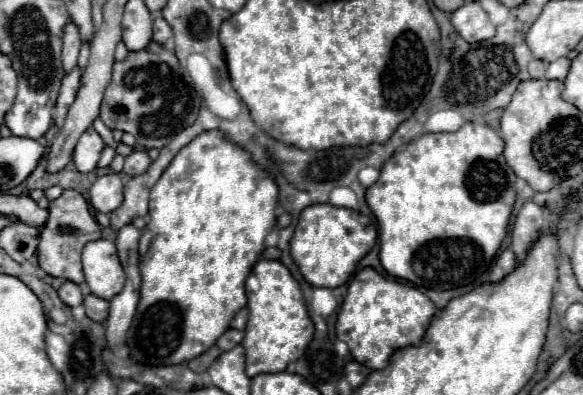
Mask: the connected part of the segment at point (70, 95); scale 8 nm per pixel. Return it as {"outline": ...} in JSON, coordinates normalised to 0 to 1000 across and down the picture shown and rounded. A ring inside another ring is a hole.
{"outline":[[[130,170],[123,185],[117,185],[117,190],[106,200],[103,241],[99,241],[96,271],[93,271],[93,316],[96,316],[96,322],[106,322],[106,316],[110,316],[113,286],[117,286],[120,266],[127,261],[130,235],[134,235],[134,220],[137,220],[137,190],[141,190],[141,180]]]}

